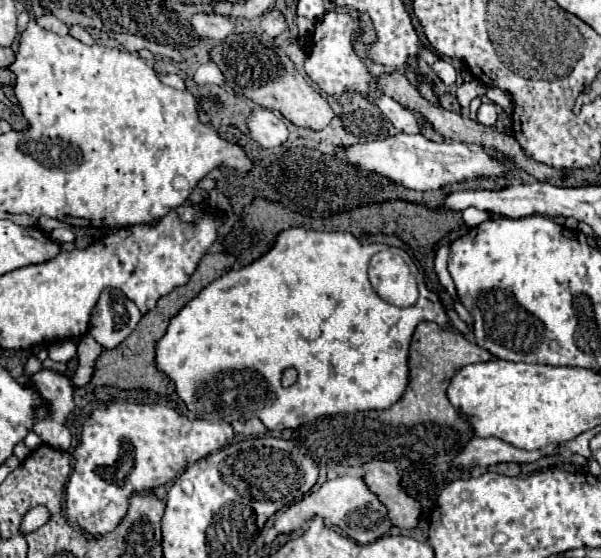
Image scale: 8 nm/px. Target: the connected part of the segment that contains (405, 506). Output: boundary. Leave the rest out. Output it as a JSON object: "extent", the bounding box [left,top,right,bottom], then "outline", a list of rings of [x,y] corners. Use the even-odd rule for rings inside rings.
{"extent":[364,461,420,529],"outline":[[[372,461],[364,463],[364,469],[364,481],[388,507],[392,523],[400,529],[414,529],[420,517],[420,503],[402,489],[396,465],[392,461]]]}

